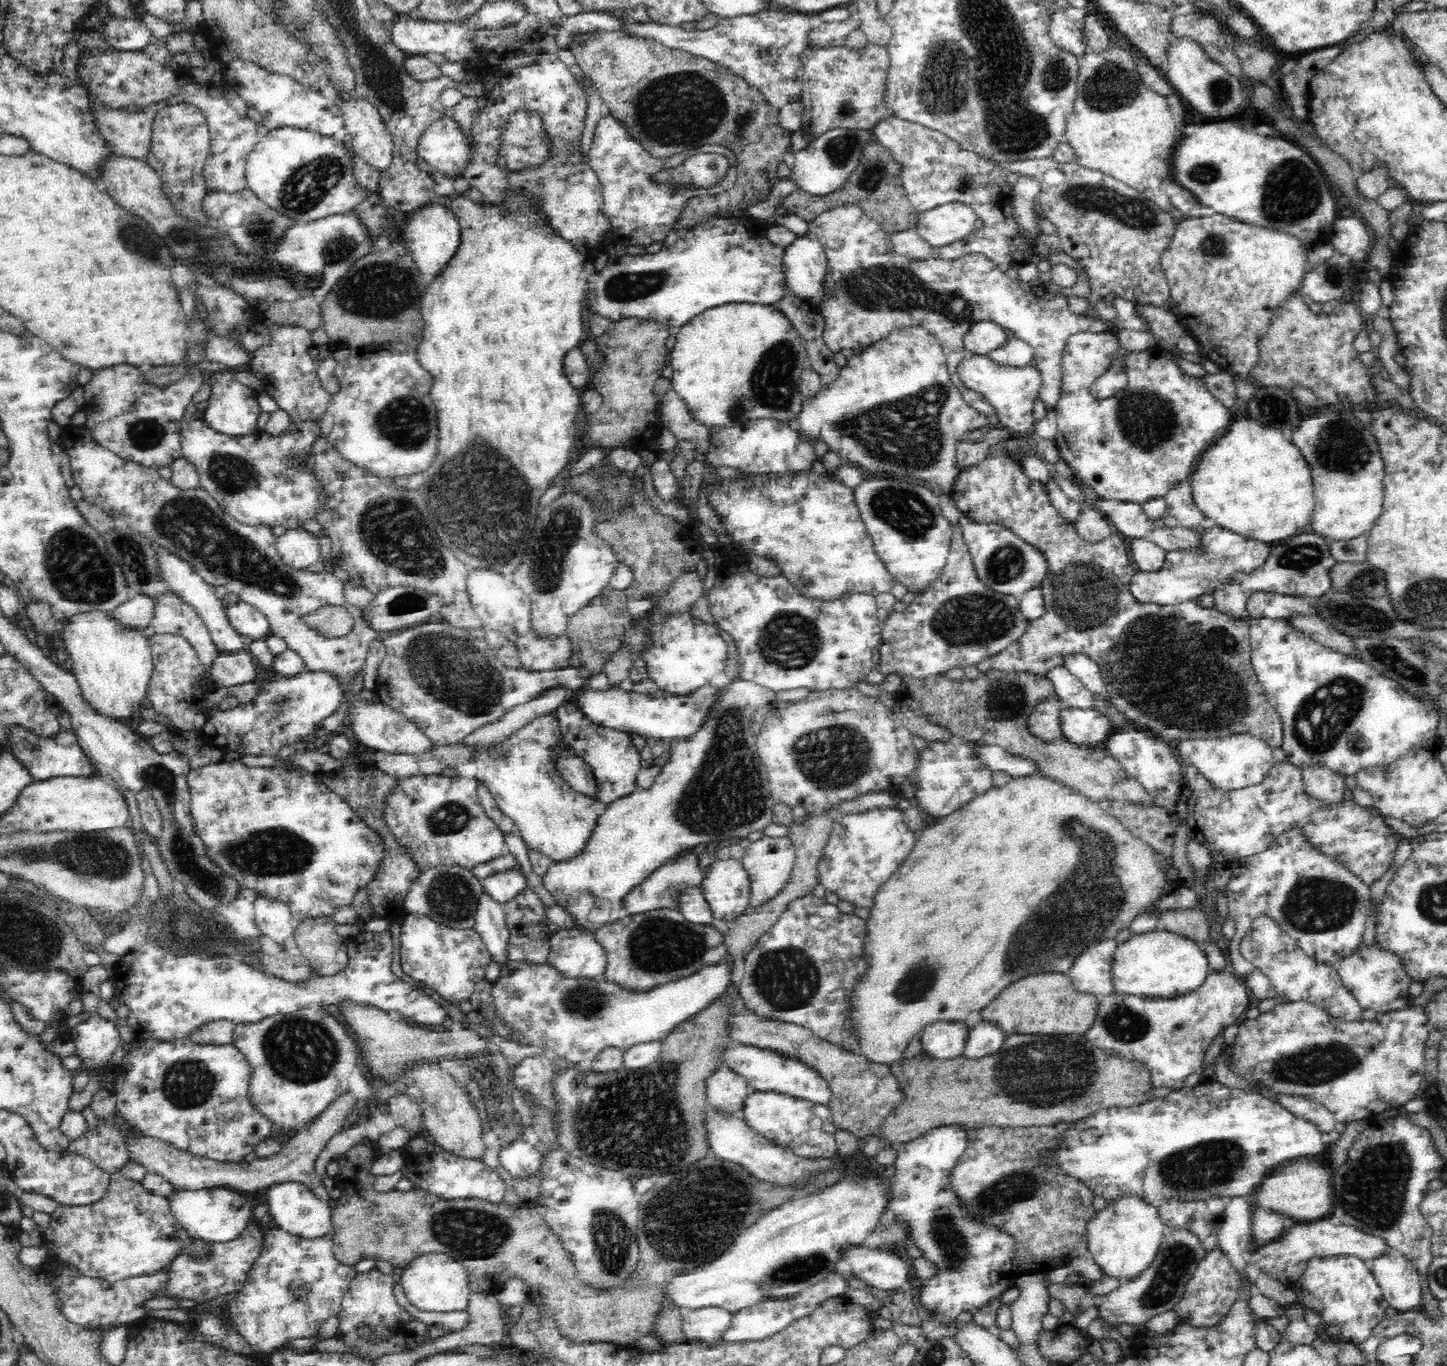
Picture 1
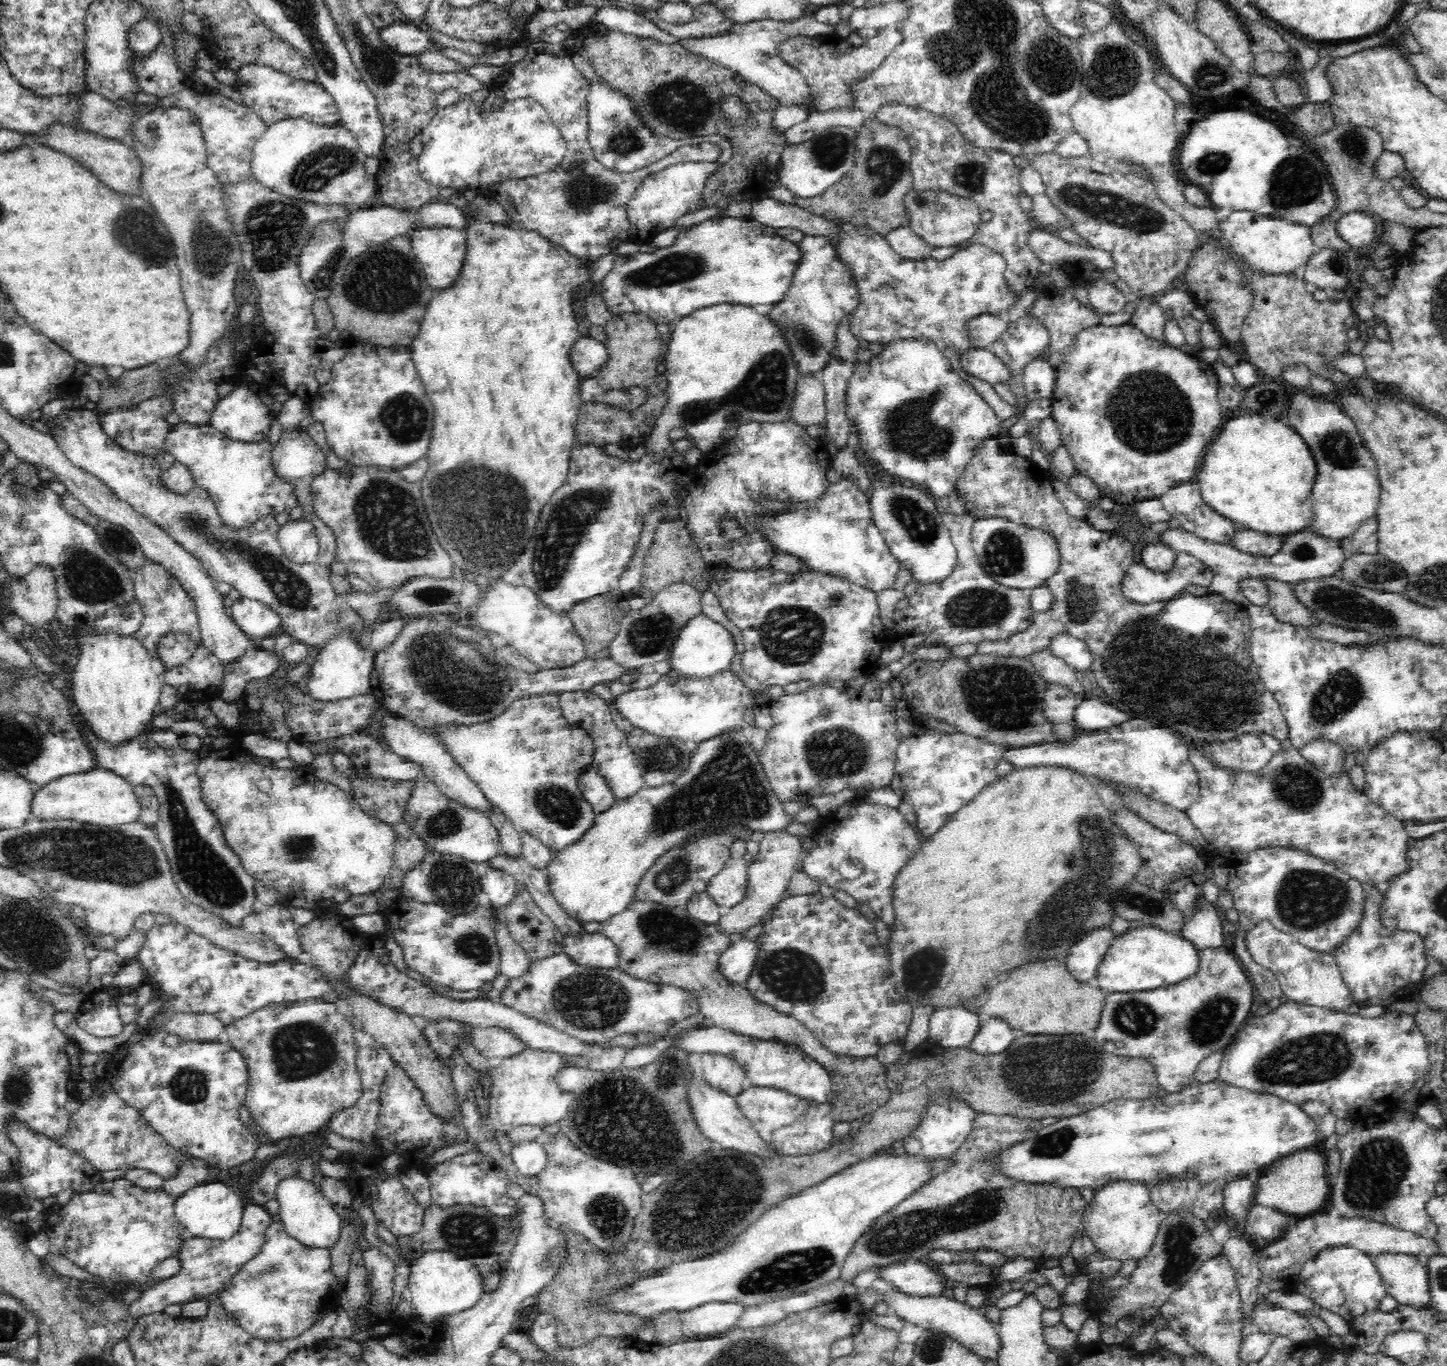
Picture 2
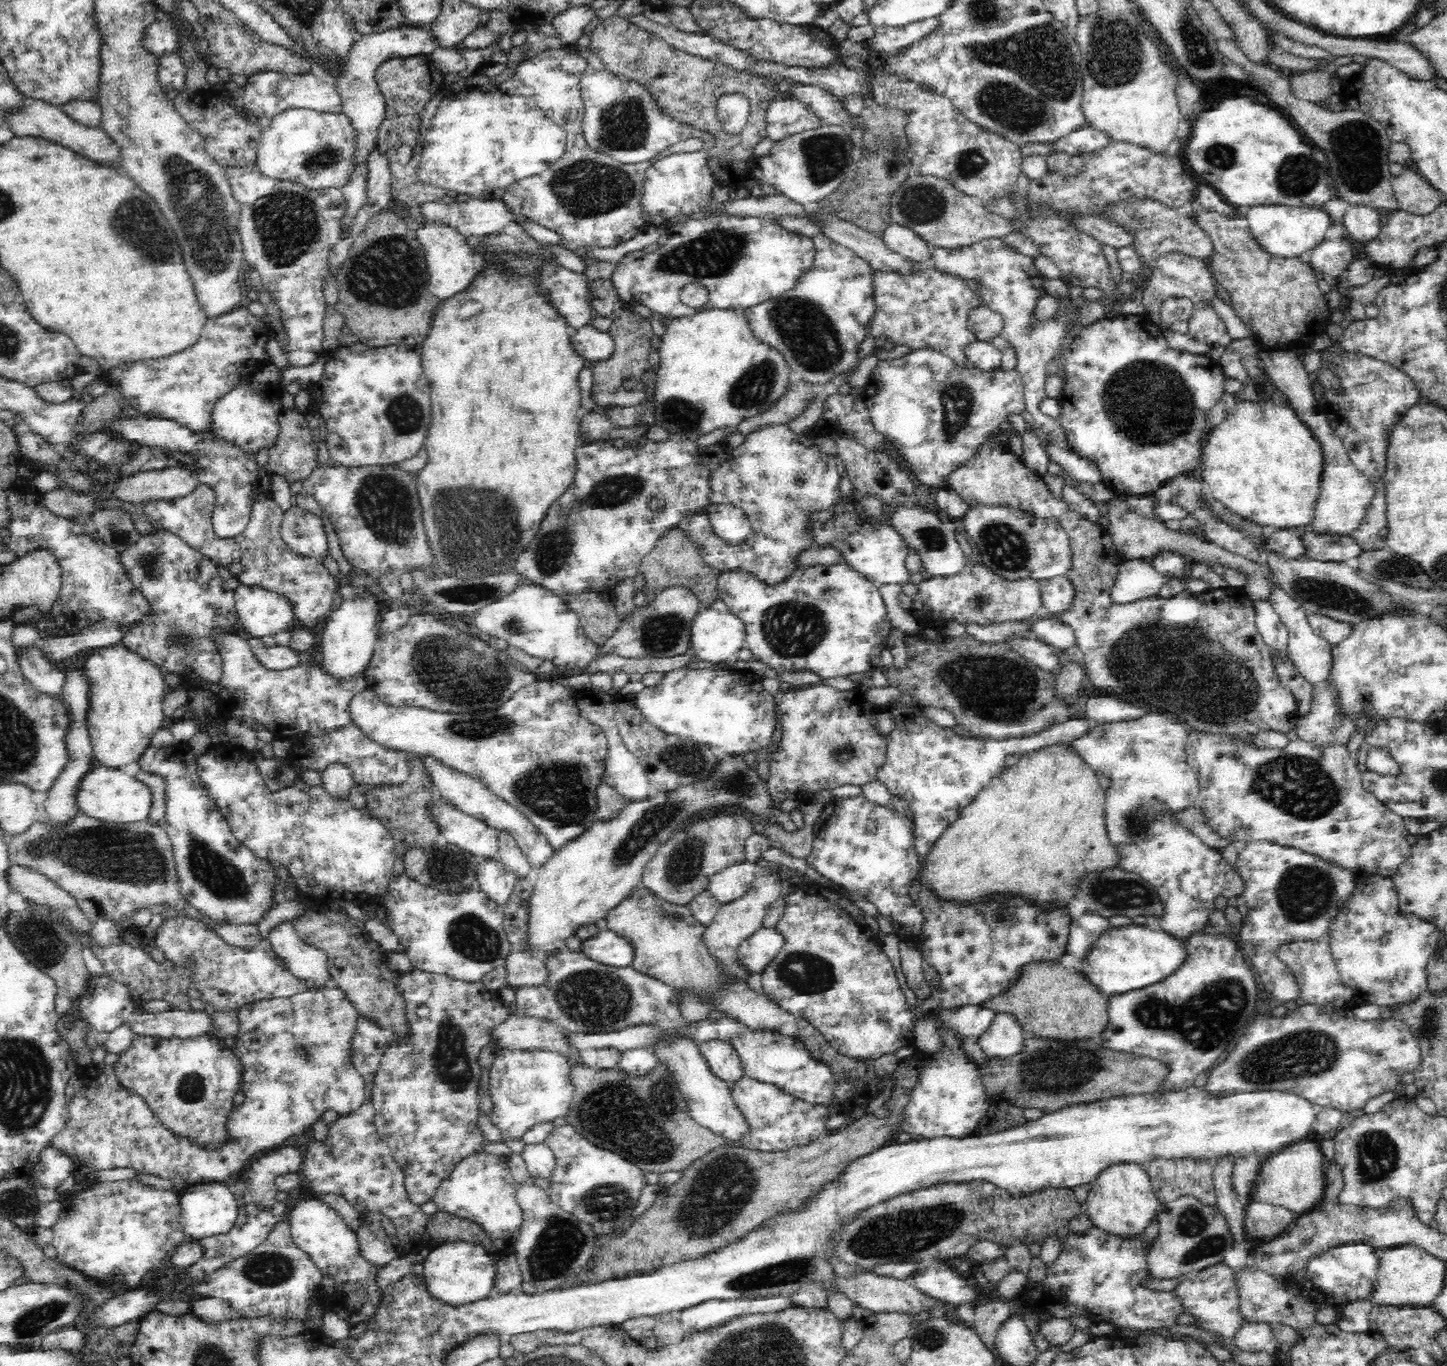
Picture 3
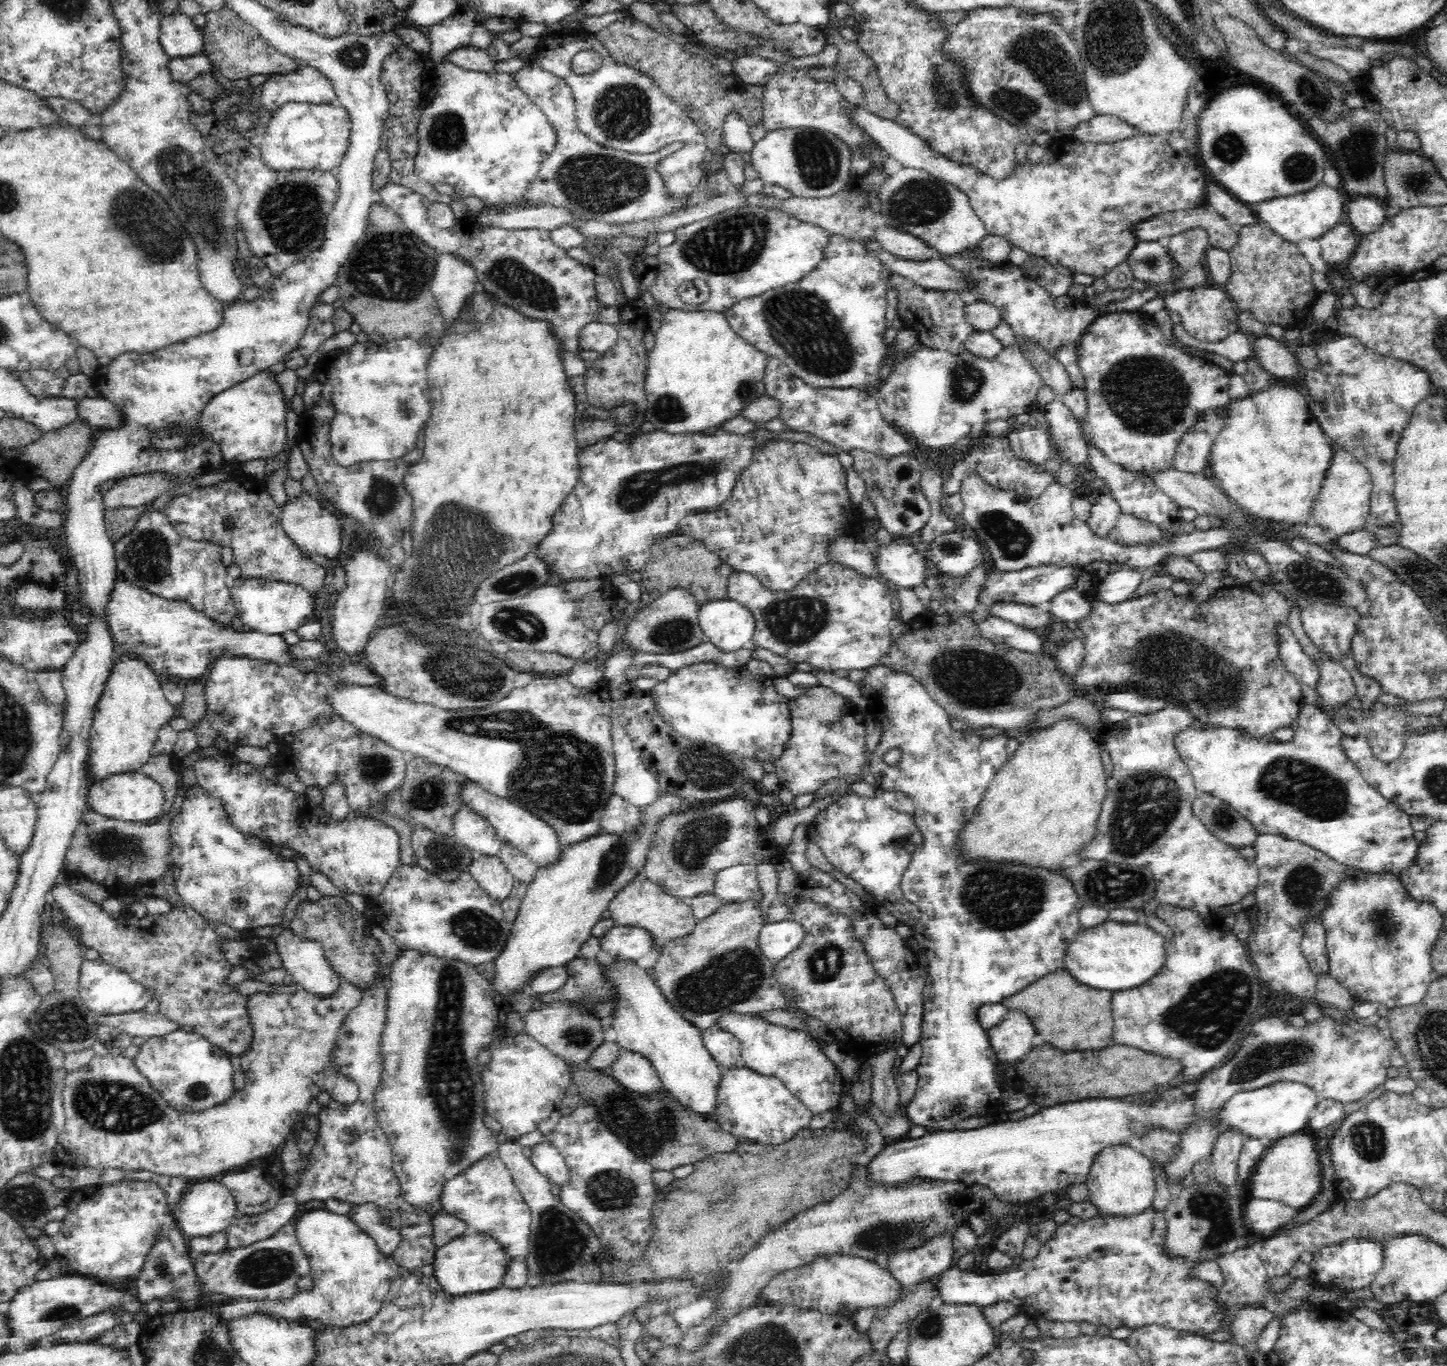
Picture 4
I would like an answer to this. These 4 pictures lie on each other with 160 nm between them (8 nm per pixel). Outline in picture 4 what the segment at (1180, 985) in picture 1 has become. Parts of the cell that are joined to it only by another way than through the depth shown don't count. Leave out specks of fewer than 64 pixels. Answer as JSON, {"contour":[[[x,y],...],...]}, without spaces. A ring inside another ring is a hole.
{"contour":[[[1107,920],[1080,930],[1068,943],[1063,969],[1081,985],[1102,990],[1140,986],[1156,974],[1165,961],[1167,940],[1148,925]]]}

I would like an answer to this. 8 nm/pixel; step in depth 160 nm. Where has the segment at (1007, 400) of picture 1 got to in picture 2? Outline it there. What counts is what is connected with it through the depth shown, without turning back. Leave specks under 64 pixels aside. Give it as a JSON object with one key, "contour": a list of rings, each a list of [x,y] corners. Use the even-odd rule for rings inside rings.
{"contour":[[[973,347],[968,352],[964,352],[960,365],[966,372],[988,381],[992,386],[998,382],[1007,384],[1008,367],[987,348]],[[1046,357],[1034,359],[1029,367],[1028,382],[1024,387],[1028,391],[1028,402],[1032,399],[1051,399],[1057,384],[1057,369],[1052,367]]]}

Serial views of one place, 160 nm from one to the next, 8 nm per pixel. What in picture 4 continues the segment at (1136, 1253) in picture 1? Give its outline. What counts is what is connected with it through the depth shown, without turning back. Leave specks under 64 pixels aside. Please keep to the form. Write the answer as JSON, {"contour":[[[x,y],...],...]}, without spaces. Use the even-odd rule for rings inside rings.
{"contour":[[[1128,1143],[1105,1146],[1093,1158],[1085,1182],[1089,1188],[1089,1199],[1098,1207],[1099,1214],[1135,1215],[1152,1204],[1156,1192],[1156,1174],[1153,1162]]]}

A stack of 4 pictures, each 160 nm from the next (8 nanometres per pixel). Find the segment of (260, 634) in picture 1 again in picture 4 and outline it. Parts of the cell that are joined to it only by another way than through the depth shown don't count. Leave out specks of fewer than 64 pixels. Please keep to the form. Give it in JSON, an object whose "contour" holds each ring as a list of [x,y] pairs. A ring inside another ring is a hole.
{"contour":[[[243,575],[228,583],[229,592],[236,606],[237,617],[250,631],[283,635],[303,626],[316,608],[317,596],[304,586],[294,582],[280,582],[278,579],[248,578]]]}

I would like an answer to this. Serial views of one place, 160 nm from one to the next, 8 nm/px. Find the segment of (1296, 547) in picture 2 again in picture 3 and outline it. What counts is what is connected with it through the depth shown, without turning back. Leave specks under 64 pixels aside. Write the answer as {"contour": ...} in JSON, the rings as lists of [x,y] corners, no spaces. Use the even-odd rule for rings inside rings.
{"contour":[[[1308,528],[1302,530],[1302,538],[1308,548],[1306,558],[1321,562],[1346,562],[1363,551],[1352,535],[1320,534]]]}

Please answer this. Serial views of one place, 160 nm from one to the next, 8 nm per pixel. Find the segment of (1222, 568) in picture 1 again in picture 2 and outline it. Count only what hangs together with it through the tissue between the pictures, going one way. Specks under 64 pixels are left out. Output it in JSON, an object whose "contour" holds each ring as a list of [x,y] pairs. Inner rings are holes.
{"contour":[[[1246,529],[1232,536],[1232,546],[1249,554],[1273,556],[1282,550],[1284,538],[1285,535],[1276,536]],[[1180,552],[1177,555],[1175,566],[1166,573],[1151,570],[1137,559],[1128,568],[1121,582],[1120,591],[1129,601],[1147,605],[1150,602],[1169,601],[1172,598],[1176,598],[1190,585],[1207,588],[1212,583],[1214,574],[1210,566],[1204,565],[1204,562],[1187,554],[1187,552]]]}

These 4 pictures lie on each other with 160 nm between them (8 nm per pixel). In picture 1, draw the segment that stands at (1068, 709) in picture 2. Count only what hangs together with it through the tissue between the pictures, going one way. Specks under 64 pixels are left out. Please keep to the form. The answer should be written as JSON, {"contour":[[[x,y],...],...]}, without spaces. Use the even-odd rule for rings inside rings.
{"contour":[[[1052,694],[1041,700],[1028,718],[1028,727],[1038,737],[1055,739],[1062,735],[1062,705],[1060,697]]]}

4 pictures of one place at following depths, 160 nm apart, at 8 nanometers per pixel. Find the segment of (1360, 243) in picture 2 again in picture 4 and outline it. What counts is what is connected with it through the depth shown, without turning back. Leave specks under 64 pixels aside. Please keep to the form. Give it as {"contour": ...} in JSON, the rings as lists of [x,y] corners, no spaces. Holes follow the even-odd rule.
{"contour":[[[1371,196],[1351,197],[1348,201],[1348,217],[1352,228],[1359,235],[1378,230],[1386,222],[1386,199]]]}

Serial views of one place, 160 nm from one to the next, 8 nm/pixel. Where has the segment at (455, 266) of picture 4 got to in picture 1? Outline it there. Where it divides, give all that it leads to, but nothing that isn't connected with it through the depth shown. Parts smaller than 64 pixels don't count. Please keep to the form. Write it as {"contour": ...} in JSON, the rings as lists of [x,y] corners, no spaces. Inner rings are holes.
{"contour":[[[432,203],[421,212],[415,213],[409,220],[406,230],[401,232],[407,249],[411,252],[420,272],[433,280],[442,274],[442,270],[450,264],[460,246],[462,231],[459,222],[450,210],[440,204]]]}

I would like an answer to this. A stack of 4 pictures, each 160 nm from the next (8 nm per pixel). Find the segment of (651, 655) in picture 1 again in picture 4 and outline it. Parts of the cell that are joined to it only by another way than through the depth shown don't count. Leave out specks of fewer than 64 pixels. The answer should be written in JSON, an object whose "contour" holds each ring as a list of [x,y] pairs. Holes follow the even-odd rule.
{"contour":[[[708,599],[699,609],[698,619],[712,644],[724,651],[753,646],[755,617],[750,608],[736,599]]]}

